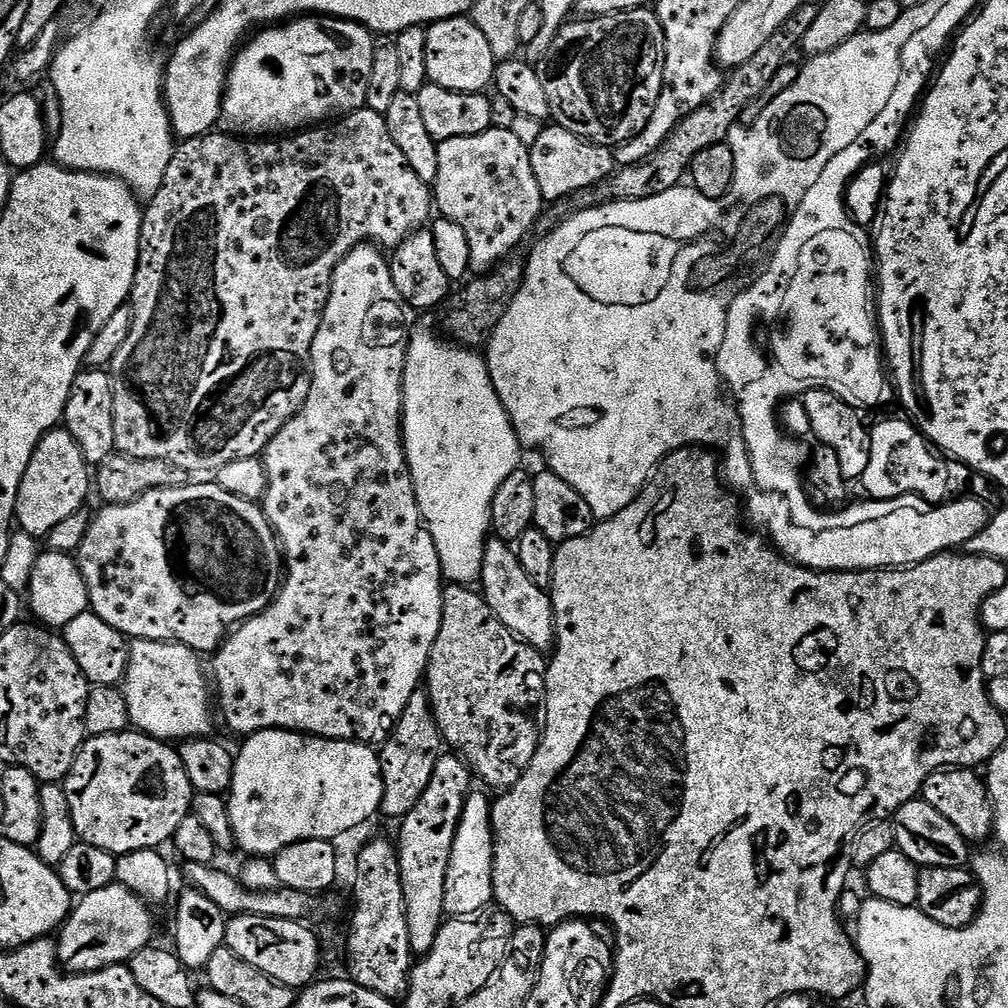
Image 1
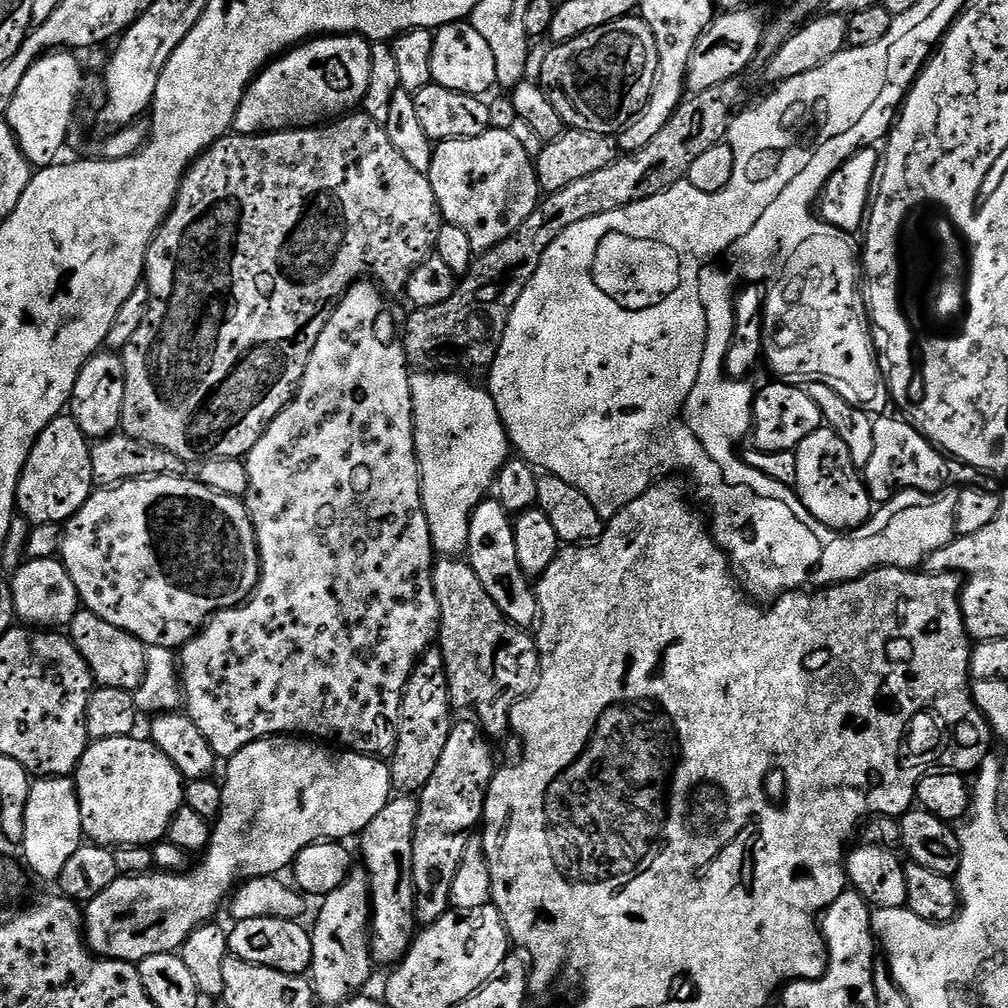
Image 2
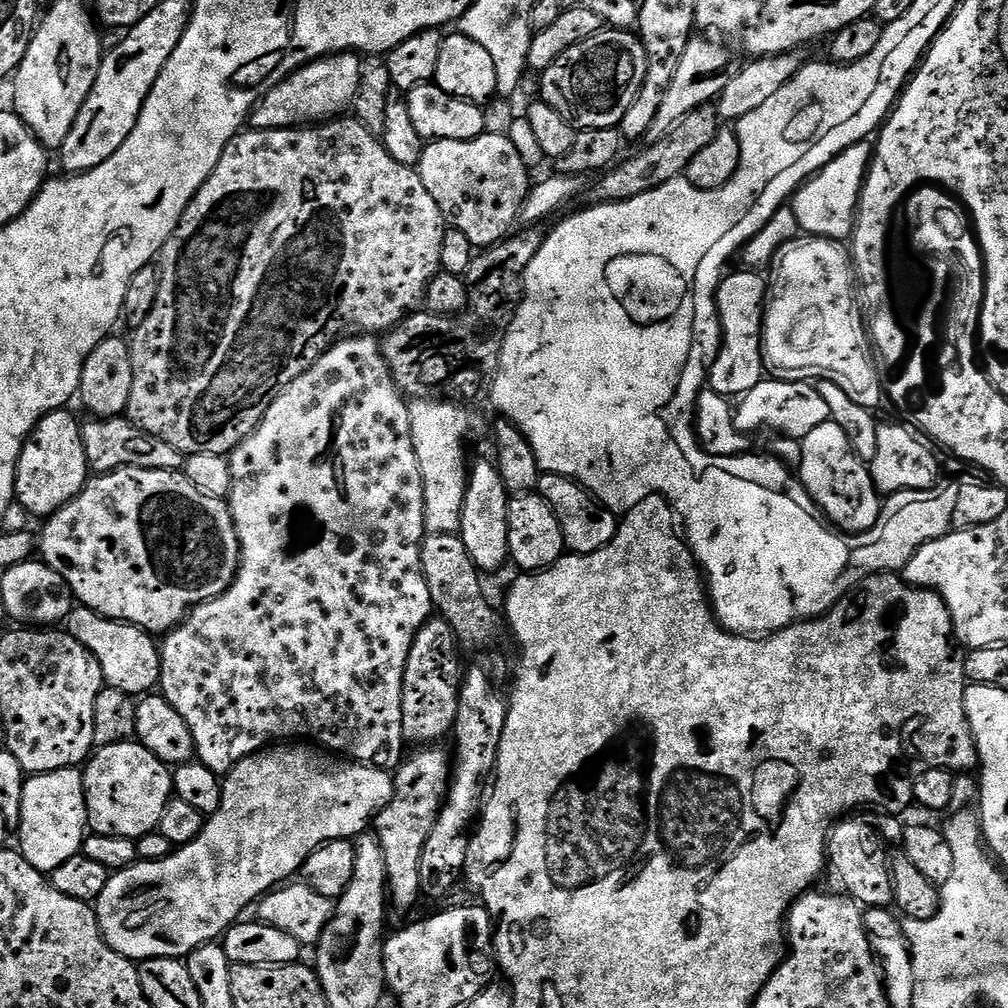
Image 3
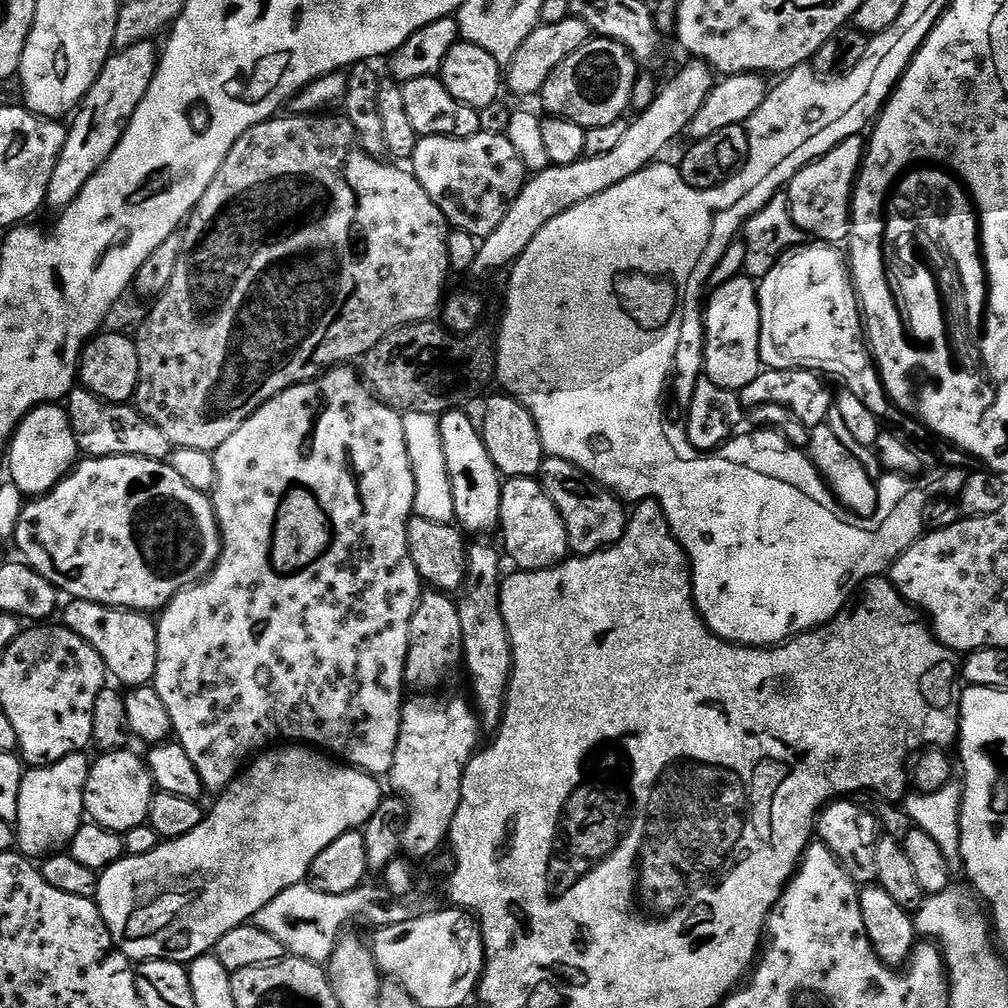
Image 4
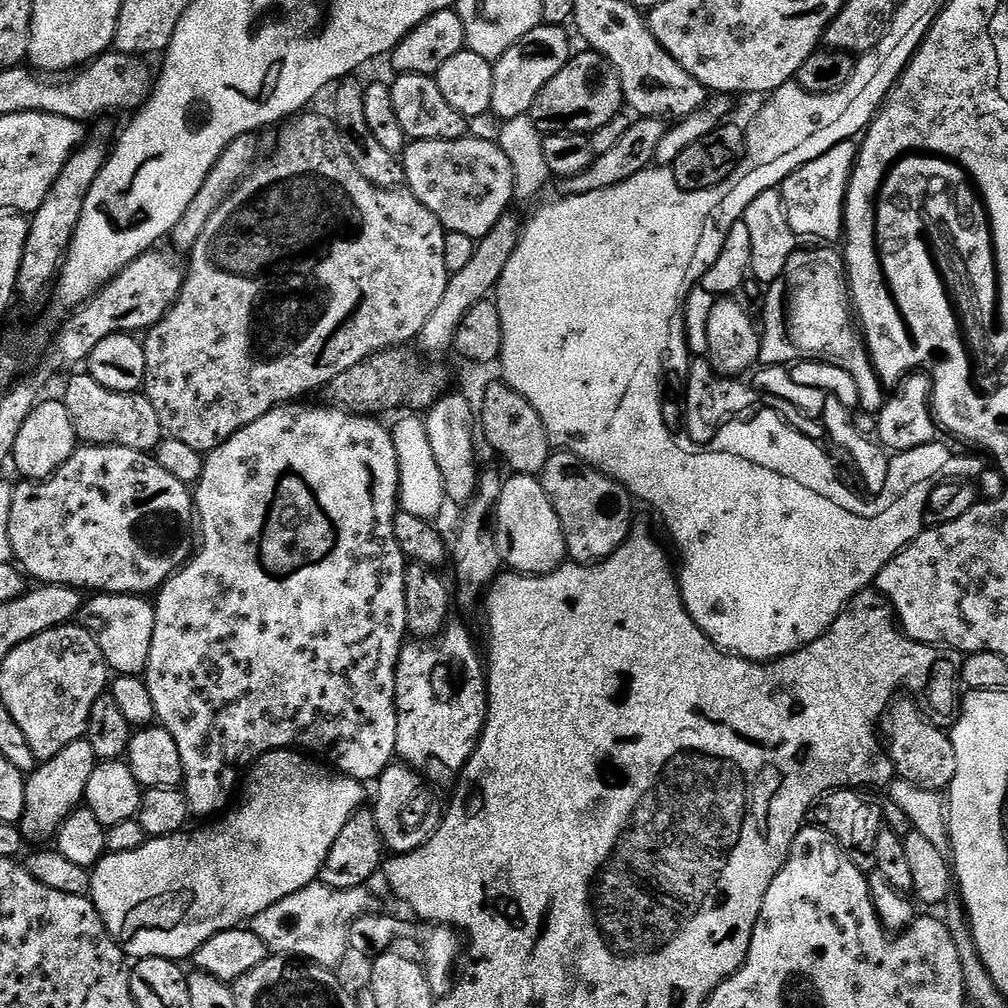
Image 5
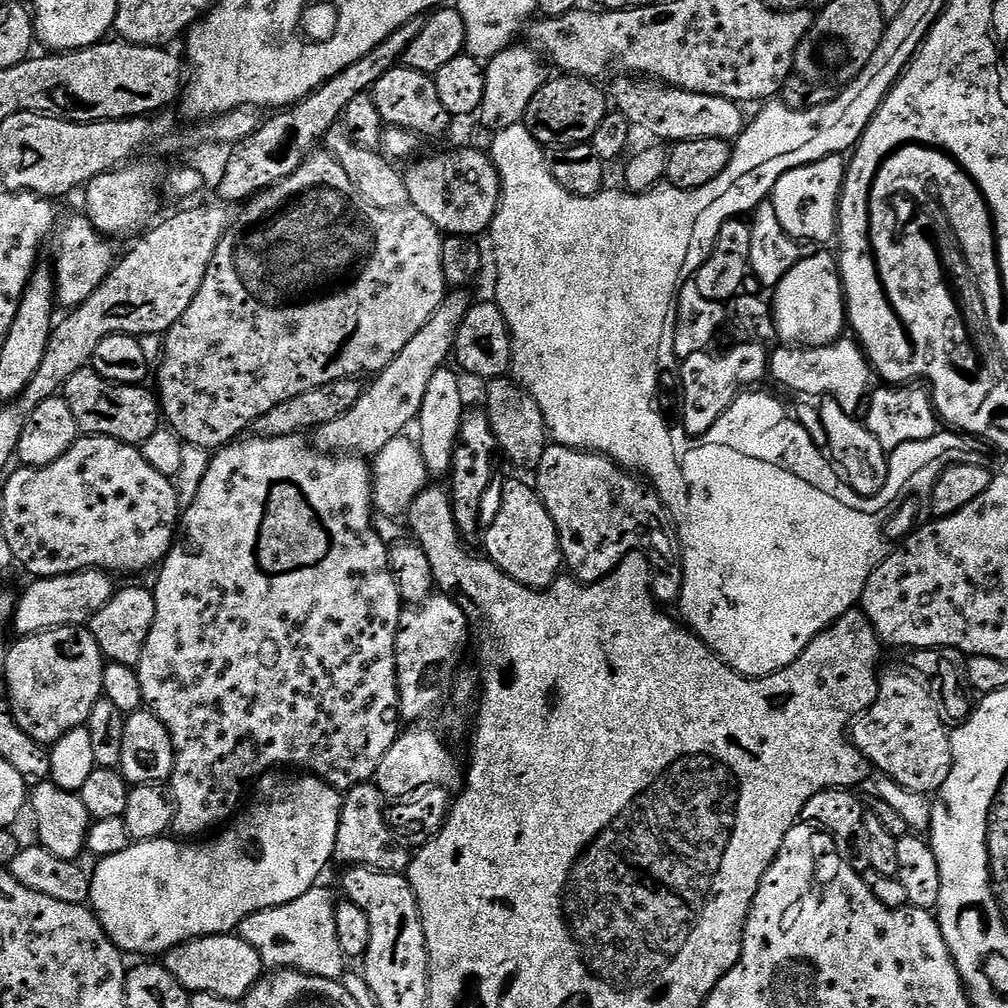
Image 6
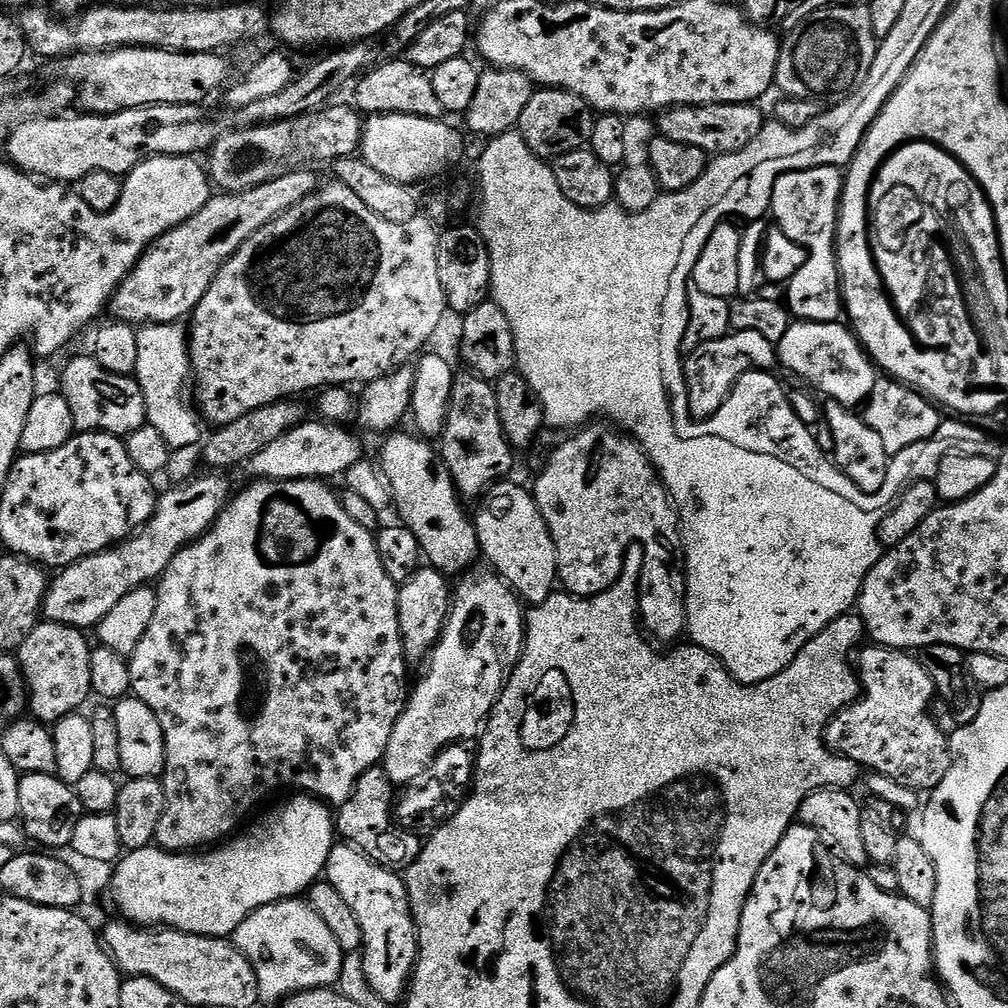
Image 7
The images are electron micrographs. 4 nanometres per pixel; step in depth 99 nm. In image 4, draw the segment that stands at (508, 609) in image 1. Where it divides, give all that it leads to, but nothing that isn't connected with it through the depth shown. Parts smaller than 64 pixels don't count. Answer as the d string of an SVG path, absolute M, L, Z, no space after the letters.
M453 410L439 417L442 454L445 455L446 470L450 478L450 494L454 498L455 523L465 533L493 532L500 527L500 507L502 506L502 490L504 485L498 469L494 466L494 458L490 458L490 450L486 450L484 440L475 419L464 413L464 410Z

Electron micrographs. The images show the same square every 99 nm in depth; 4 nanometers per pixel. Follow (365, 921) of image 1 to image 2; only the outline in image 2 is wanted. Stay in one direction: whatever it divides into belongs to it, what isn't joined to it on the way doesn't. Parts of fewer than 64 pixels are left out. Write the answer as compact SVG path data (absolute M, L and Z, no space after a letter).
M397 795L374 814L374 819L358 836L358 856L364 859L362 866L368 871L368 885L372 891L370 943L372 959L377 965L399 964L418 935L414 890L414 826L418 822L418 808L415 795Z

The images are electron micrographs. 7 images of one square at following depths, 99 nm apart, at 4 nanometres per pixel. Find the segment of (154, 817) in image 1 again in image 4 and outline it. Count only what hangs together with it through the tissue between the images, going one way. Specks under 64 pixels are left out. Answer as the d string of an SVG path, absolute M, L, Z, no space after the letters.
M133 750L106 752L91 761L86 790L84 810L87 819L111 832L121 834L148 823L148 811L154 795L152 775L145 757Z

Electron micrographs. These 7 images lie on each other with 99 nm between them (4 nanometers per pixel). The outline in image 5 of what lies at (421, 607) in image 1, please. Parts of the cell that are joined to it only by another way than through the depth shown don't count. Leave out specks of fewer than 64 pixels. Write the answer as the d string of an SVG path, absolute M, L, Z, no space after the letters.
M292 402L270 410L258 418L258 422L250 422L250 426L238 430L238 434L204 456L202 478L194 485L194 516L198 521L198 532L200 528L198 547L188 563L175 572L154 596L154 642L150 642L150 658L146 658L142 678L150 690L150 698L154 698L159 727L167 730L178 745L184 771L184 802L193 817L215 817L223 813L248 769L258 758L279 748L311 754L327 762L341 776L361 782L379 780L396 756L396 667L409 631L404 578L406 561L392 534L400 491L400 467L392 433L376 421L379 419L331 406L311 408L304 403L308 402Z

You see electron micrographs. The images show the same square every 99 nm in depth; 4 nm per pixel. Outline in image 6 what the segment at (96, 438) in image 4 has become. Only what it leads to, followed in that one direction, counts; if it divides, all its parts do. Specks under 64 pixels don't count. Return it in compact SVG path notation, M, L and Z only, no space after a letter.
M91 366L78 370L62 389L64 401L74 413L81 433L89 436L109 436L123 444L142 445L150 434L162 426L160 402L155 391L138 384L115 384L102 378Z

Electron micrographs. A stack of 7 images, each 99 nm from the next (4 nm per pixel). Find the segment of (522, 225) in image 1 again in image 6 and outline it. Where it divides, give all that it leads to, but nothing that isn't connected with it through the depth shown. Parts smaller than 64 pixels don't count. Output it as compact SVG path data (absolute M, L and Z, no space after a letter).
M467 146L420 160L404 172L408 203L418 209L441 233L480 238L492 227L500 205L500 175L491 155Z

